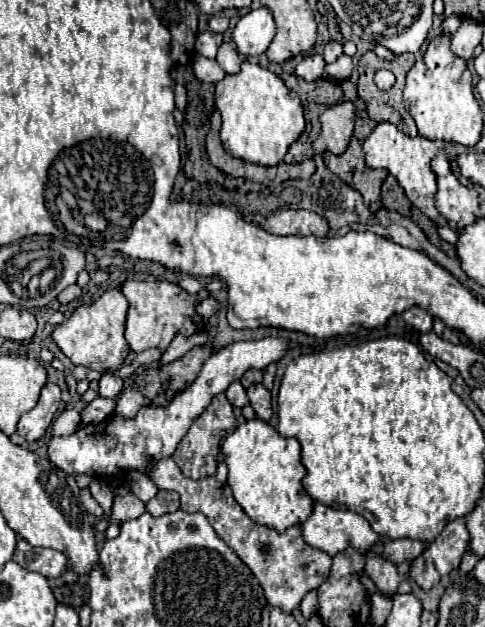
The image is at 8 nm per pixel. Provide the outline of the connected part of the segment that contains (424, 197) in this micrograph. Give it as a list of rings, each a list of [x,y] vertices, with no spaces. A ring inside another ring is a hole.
[[[380,123],[374,127],[374,131],[368,135],[368,139],[364,141],[364,155],[366,155],[366,165],[372,167],[372,169],[386,169],[390,175],[394,175],[400,183],[400,187],[404,189],[406,197],[410,199],[412,205],[416,205],[422,213],[426,213],[432,221],[436,223],[444,223],[444,219],[440,217],[438,209],[434,207],[434,191],[436,191],[436,175],[430,171],[430,161],[432,157],[440,155],[440,153],[446,154],[452,165],[452,171],[462,182],[468,182],[464,180],[459,174],[459,167],[457,167],[455,158],[461,154],[461,145],[446,143],[444,141],[430,141],[430,139],[424,139],[424,137],[408,137],[404,133],[400,133],[396,129],[396,125],[392,123]],[[450,145],[446,150],[446,146]]]

